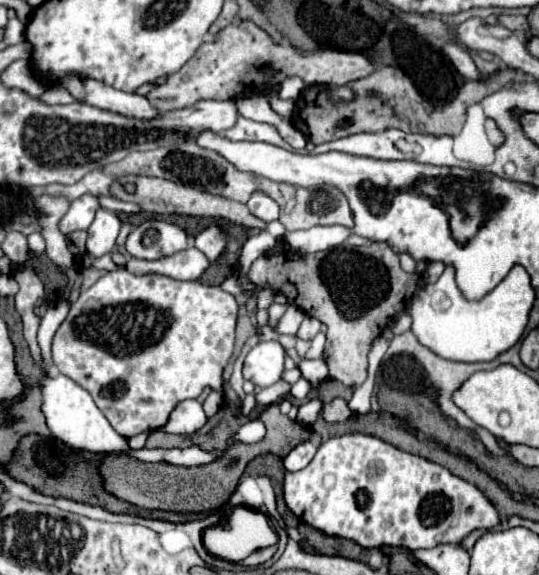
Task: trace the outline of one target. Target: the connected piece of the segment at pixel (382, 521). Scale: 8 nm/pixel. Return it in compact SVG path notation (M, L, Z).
M365 434L329 438L319 446L307 468L295 474L285 474L285 503L299 520L329 536L353 540L363 548L379 548L387 544L419 550L437 544L461 544L461 540L473 530L491 530L499 524L495 506L479 488L457 478L435 462L413 456Z

